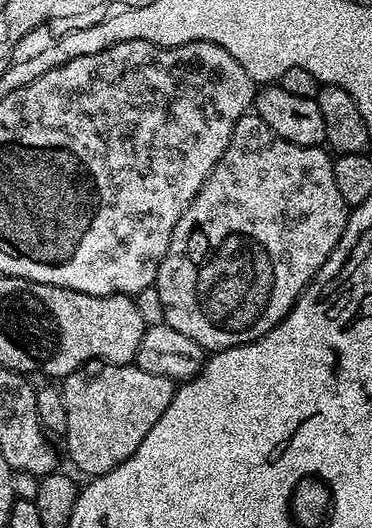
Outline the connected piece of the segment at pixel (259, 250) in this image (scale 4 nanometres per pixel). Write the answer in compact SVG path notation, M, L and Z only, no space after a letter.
M249 111L234 127L234 135L230 135L230 143L218 159L214 171L202 183L198 195L186 207L186 211L178 219L178 227L174 227L174 235L170 235L170 247L166 247L166 255L158 267L155 287L162 303L164 312L163 324L174 327L186 339L194 339L205 351L219 351L233 349L239 345L249 345L266 335L279 323L294 307L294 303L304 293L304 289L316 278L317 271L326 263L326 259L334 251L338 239L342 239L342 231L348 222L350 207L338 192L338 183L334 183L333 158L327 148L318 145L299 145L282 139L272 128L257 117L255 112Z

